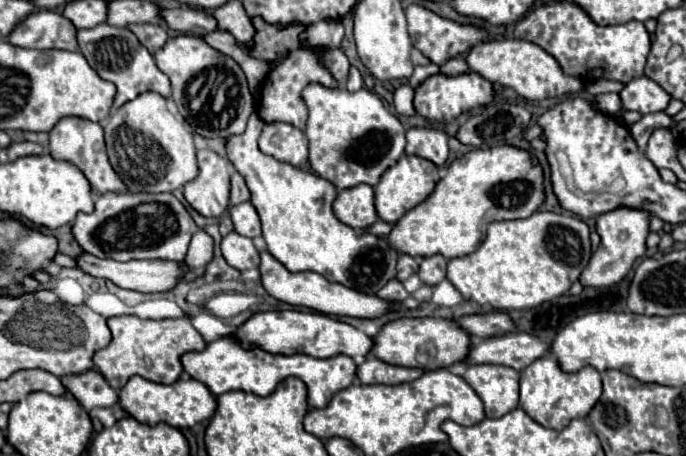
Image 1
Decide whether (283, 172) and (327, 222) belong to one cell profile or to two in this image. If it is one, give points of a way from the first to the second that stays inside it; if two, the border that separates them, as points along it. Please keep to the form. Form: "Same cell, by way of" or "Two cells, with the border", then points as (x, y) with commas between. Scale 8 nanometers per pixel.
Same cell, by way of (296, 181), (319, 219)

